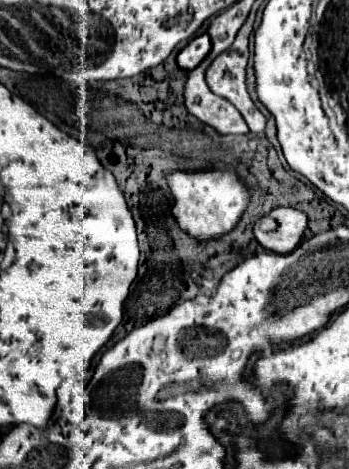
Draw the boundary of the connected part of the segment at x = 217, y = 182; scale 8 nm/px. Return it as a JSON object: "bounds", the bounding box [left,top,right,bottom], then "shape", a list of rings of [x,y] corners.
{"bounds":[167,171,249,241],"shape":[[[169,171],[167,181],[173,193],[173,215],[181,229],[197,237],[199,241],[209,241],[225,231],[231,231],[245,207],[249,205],[249,191],[245,183],[235,175],[235,171],[201,171],[201,173],[179,173]]]}

